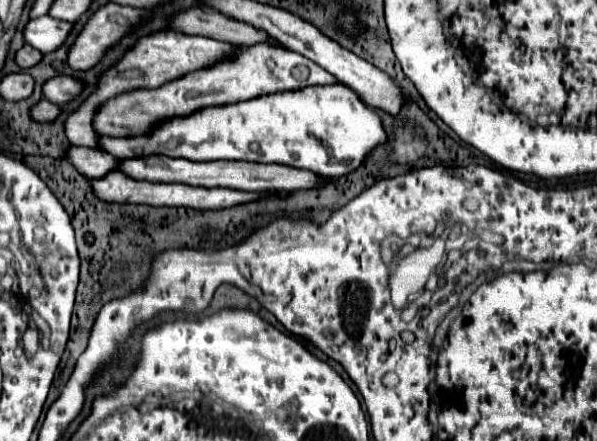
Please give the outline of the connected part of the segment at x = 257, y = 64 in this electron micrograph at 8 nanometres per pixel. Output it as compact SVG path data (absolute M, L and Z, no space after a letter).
M269 42L257 44L237 44L233 52L219 58L215 64L165 82L159 88L137 88L121 92L115 98L105 100L93 114L93 128L99 134L127 138L131 134L143 134L159 118L171 118L171 114L191 114L203 106L225 106L241 100L251 100L263 94L275 94L283 90L301 90L313 84L335 84L337 78L327 74L315 62L291 52L283 46L273 46Z

